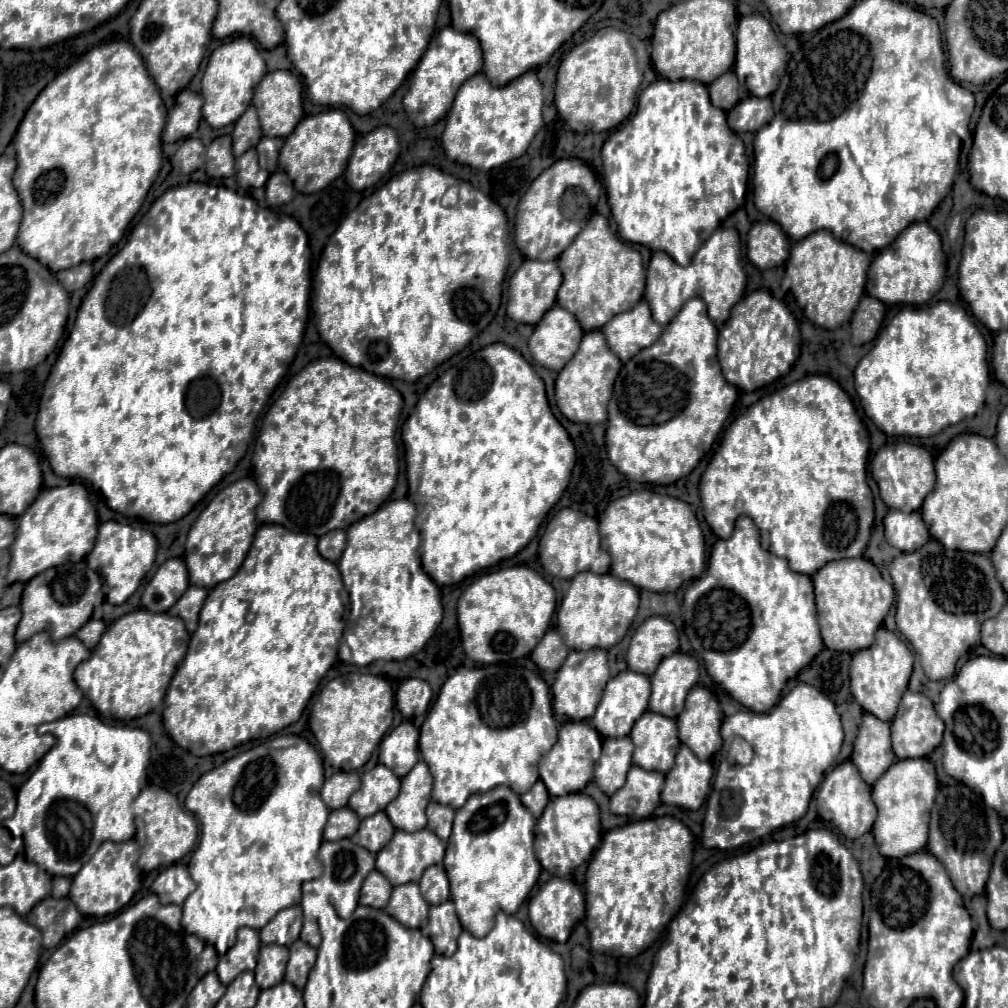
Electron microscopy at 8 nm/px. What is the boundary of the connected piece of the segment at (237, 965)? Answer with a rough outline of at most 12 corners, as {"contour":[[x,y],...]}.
{"contour":[[238,930],[238,942],[220,956],[216,974],[230,984],[254,970],[260,950],[258,930]]}

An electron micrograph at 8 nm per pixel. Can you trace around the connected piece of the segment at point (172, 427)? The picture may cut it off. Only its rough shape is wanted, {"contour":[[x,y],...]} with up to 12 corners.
{"contour":[[166,190],[42,390],[52,470],[184,518],[306,328],[302,226]]}

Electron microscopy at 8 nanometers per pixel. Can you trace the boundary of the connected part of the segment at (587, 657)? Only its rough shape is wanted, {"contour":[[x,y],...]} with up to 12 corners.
{"contour":[[572,650],[552,684],[554,712],[592,718],[606,650]]}

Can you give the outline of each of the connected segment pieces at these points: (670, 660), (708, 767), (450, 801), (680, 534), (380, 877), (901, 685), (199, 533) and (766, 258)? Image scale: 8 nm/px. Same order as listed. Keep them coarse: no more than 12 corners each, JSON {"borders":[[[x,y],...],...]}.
{"borders":[[[674,652],[650,682],[648,708],[676,718],[698,682],[698,662]],[[682,744],[662,802],[698,810],[711,791],[712,764]],[[458,668],[420,730],[432,800],[528,792],[556,742],[548,684]],[[636,490],[598,518],[610,572],[676,592],[706,568],[692,508]],[[378,870],[362,882],[360,904],[384,908],[392,884]],[[882,626],[852,654],[850,692],[890,722],[914,656]],[[252,478],[222,488],[186,540],[190,584],[240,568],[256,532]],[[752,224],[750,262],[760,270],[786,262],[790,240],[780,224]]]}

